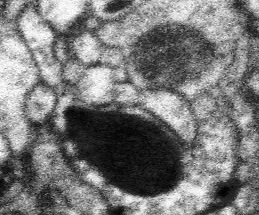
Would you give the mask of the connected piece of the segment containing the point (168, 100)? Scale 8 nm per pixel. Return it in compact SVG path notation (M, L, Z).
M168 87L141 89L138 105L162 120L184 146L194 147L198 123L192 114L191 103L180 93Z

